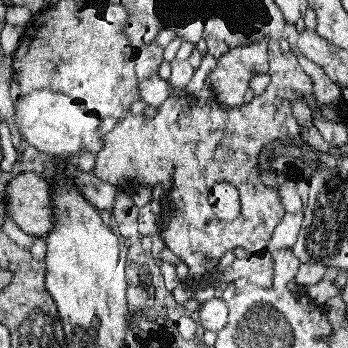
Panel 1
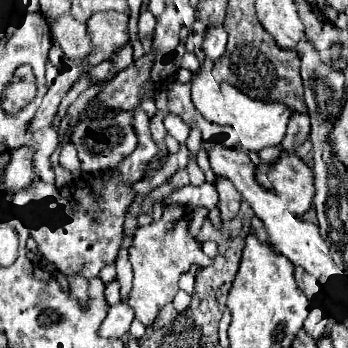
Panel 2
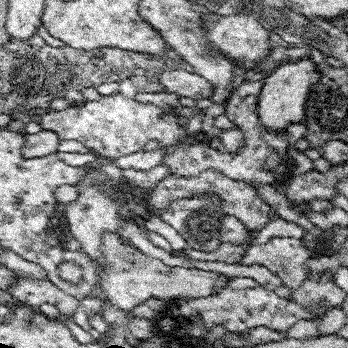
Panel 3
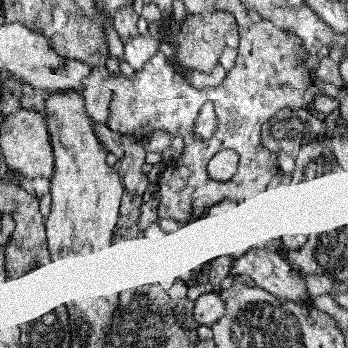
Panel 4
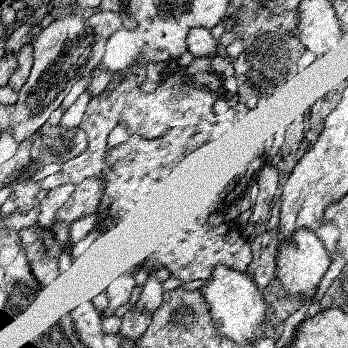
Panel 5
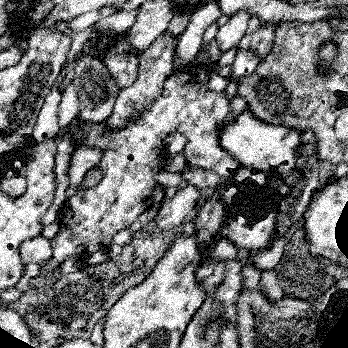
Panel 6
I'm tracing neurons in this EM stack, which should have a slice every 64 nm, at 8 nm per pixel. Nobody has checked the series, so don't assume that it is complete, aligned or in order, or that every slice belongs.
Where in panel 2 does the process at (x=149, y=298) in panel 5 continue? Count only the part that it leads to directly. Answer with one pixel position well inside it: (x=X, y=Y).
(x=215, y=38)

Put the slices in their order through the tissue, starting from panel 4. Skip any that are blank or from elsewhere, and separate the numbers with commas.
4, 1, 5, 6, 3, 2

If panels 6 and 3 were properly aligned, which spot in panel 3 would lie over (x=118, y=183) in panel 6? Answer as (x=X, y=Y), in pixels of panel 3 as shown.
(x=162, y=142)

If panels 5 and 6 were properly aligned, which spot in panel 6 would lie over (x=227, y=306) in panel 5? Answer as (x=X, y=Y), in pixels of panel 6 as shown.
(x=278, y=139)

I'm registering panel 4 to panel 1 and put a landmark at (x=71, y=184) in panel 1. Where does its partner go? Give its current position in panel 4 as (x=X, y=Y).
(x=77, y=127)

